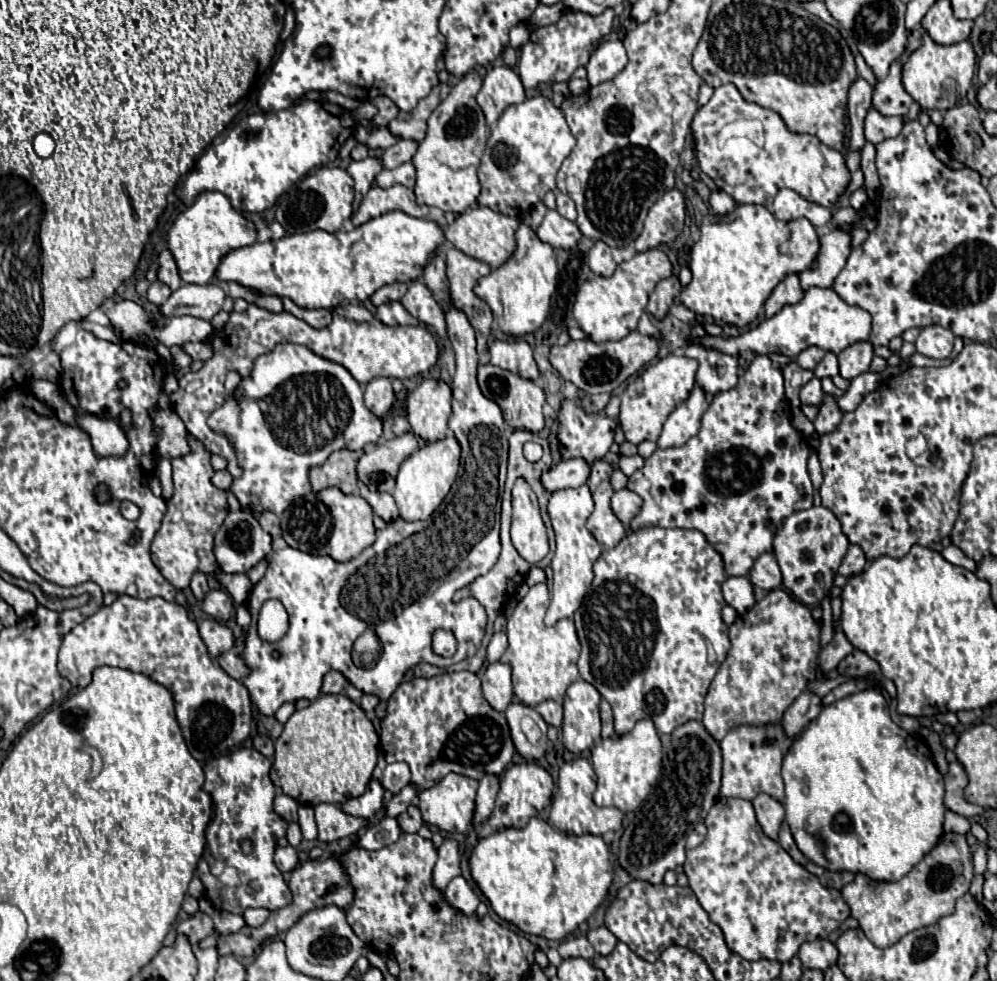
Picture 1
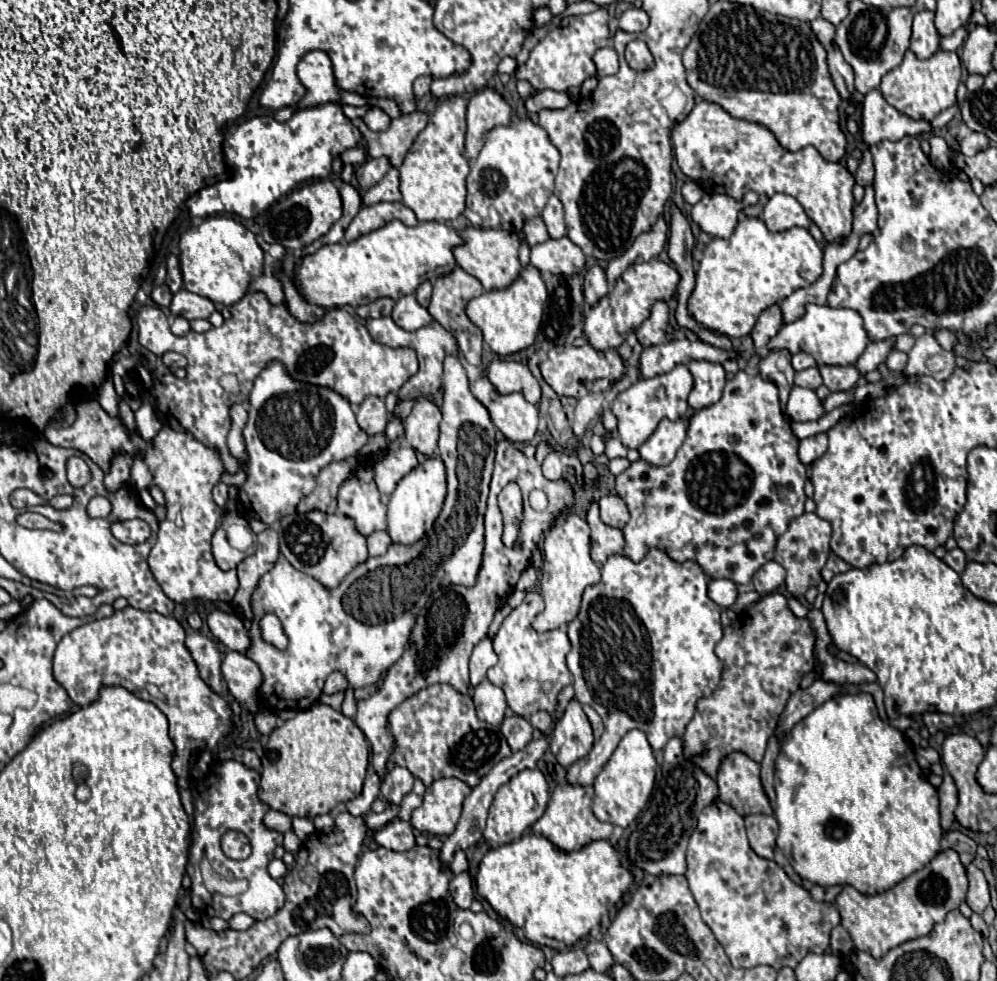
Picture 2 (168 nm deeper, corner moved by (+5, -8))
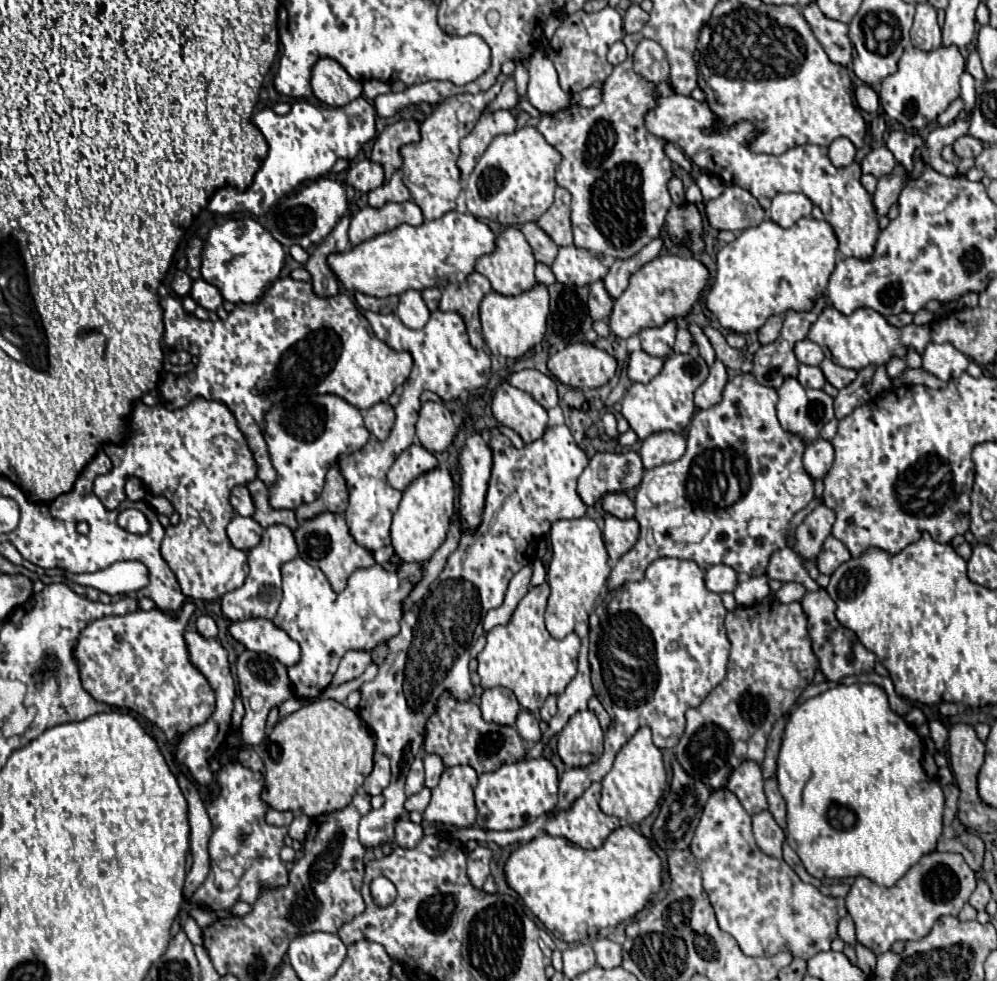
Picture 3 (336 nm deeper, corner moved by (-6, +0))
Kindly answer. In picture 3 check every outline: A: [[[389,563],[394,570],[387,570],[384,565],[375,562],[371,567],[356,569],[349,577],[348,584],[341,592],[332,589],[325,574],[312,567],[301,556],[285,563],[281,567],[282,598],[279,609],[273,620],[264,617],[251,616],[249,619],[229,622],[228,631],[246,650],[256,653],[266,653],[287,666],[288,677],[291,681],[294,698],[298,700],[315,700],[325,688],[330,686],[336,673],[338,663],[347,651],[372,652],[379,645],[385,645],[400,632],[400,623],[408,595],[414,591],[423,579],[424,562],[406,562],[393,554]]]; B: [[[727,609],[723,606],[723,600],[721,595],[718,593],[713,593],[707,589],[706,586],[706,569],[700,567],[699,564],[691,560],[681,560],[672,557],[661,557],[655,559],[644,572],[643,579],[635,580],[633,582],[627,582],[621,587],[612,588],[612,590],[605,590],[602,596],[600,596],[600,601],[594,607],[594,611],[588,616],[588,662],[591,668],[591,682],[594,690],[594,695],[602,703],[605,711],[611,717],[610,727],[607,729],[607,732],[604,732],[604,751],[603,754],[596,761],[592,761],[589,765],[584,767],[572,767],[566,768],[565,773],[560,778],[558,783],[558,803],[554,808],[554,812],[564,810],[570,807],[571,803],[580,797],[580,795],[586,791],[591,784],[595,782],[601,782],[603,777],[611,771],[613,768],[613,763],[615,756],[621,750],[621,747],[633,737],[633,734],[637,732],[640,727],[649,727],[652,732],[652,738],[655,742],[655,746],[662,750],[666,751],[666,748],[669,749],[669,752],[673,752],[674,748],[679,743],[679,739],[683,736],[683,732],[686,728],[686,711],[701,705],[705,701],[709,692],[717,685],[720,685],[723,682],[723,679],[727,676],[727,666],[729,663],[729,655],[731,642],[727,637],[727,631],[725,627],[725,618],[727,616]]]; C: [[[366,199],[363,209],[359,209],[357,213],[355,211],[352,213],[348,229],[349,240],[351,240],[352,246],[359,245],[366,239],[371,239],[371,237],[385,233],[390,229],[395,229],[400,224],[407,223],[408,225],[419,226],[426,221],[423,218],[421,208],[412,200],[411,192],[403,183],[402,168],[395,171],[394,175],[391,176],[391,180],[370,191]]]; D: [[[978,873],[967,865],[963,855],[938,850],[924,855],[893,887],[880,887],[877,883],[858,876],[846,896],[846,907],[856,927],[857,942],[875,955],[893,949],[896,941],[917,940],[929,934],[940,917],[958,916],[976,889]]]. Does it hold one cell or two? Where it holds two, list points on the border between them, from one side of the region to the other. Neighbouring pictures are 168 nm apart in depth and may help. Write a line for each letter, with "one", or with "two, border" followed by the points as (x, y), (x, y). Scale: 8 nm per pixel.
A: two, border (273, 620), (277, 626), (282, 628), (299, 645), (298, 660), (287, 667)
B: one
C: two, border (411, 200), (402, 200), (400, 202), (387, 201), (380, 206), (371, 206), (366, 203)
D: one

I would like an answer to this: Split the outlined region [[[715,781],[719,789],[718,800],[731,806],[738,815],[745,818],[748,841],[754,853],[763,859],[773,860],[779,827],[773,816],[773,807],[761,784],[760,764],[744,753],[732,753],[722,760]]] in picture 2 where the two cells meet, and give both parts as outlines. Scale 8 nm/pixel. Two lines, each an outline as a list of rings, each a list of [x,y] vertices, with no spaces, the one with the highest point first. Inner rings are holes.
[[[732,753],[722,760],[715,781],[719,789],[718,800],[731,806],[742,818],[756,814],[773,815],[773,807],[761,784],[760,764],[744,753]]]
[[[756,814],[745,817],[745,826],[750,847],[763,859],[773,860],[776,837],[779,830],[773,815]]]

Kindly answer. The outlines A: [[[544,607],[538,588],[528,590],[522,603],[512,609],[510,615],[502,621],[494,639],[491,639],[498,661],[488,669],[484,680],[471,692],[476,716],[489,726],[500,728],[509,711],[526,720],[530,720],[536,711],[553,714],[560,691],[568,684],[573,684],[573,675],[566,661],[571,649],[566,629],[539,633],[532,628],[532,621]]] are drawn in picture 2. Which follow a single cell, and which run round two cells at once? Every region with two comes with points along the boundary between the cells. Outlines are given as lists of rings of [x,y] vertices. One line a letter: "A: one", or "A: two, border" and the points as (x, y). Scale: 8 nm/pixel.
A: two, border (484, 678), (495, 684), (503, 692), (508, 711)

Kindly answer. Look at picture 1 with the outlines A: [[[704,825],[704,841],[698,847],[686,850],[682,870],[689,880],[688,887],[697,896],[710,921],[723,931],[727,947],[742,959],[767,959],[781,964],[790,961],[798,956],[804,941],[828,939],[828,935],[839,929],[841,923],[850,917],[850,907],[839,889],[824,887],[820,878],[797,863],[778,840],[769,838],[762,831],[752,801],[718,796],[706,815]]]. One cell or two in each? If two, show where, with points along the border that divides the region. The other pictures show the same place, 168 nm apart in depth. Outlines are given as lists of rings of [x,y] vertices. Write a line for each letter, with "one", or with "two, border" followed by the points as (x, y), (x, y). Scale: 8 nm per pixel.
A: one

